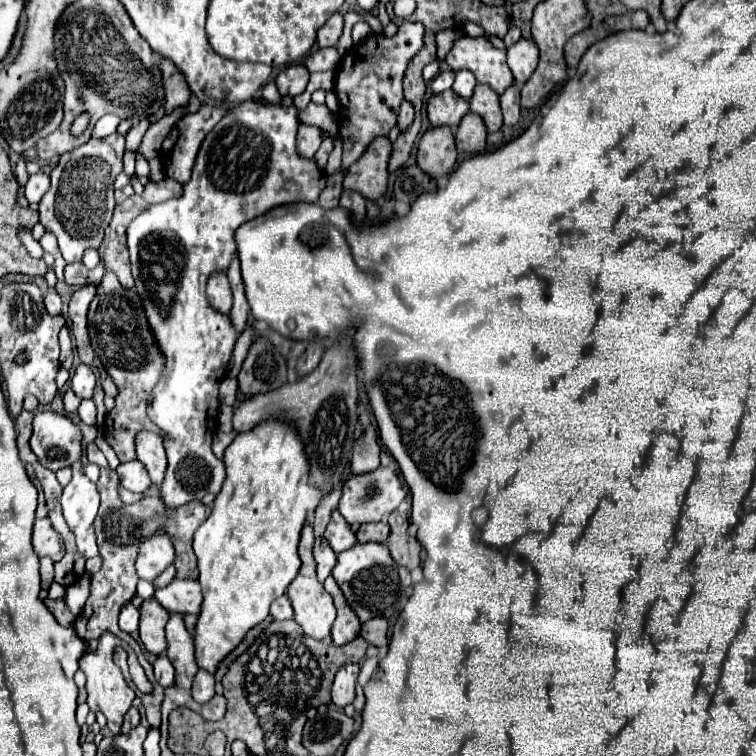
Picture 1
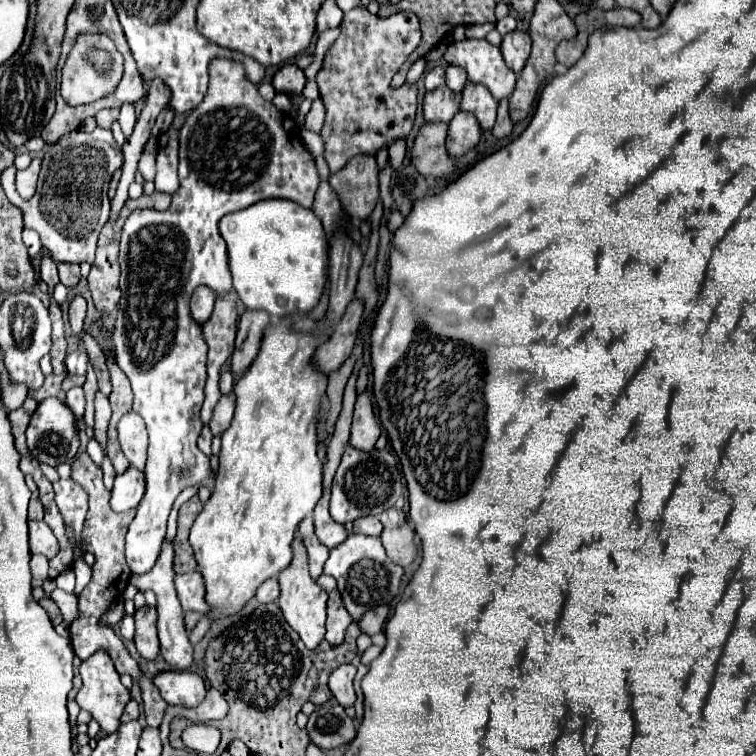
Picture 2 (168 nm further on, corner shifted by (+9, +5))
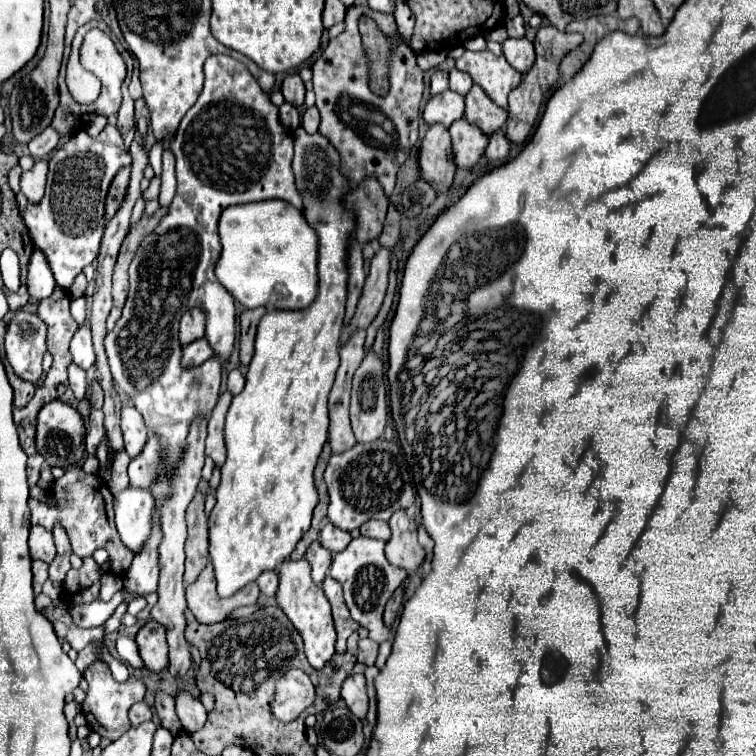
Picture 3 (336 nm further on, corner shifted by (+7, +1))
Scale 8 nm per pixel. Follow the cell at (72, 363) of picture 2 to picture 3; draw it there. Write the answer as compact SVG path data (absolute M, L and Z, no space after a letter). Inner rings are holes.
M80 325L80 329L76 331L72 343L70 343L70 353L74 363L88 371L94 365L94 349L92 349L92 337L90 337L90 329Z

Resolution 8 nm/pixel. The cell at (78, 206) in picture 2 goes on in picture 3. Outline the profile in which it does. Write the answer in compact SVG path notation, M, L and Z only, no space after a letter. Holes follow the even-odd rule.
M108 125L98 137L90 137L86 131L78 131L74 133L62 147L58 147L52 157L50 157L50 169L48 169L48 183L46 183L46 193L38 203L28 203L22 219L28 227L28 233L34 241L34 245L38 249L44 251L46 261L52 269L52 275L56 279L56 283L64 289L68 289L74 281L74 277L78 273L82 273L82 269L86 265L90 265L98 253L100 253L100 239L104 235L104 203L106 203L106 195L108 195L108 187L112 183L112 179L116 177L116 173L122 167L130 165L130 153L128 147L124 145L120 131L112 125Z

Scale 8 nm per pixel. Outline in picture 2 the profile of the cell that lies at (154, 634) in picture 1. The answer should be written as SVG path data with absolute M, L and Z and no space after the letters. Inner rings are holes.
M142 607L134 613L136 619L136 649L140 657L144 659L156 659L160 653L160 643L158 643L158 633L156 633L156 609L154 607Z

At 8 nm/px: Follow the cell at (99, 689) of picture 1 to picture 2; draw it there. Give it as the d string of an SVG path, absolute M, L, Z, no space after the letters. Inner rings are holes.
M98 651L90 659L82 661L80 663L80 677L82 677L84 685L76 695L76 703L80 705L80 709L88 711L100 723L104 733L114 733L120 727L122 711L124 711L126 703L130 701L130 691L120 683L120 675L116 673L110 655L106 651Z

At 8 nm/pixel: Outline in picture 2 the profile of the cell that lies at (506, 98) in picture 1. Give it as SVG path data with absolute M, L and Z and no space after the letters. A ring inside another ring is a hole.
M502 99L498 105L498 119L496 119L496 125L492 129L492 135L496 139L502 139L502 137L508 137L510 131L512 131L512 121L508 117L508 101Z

